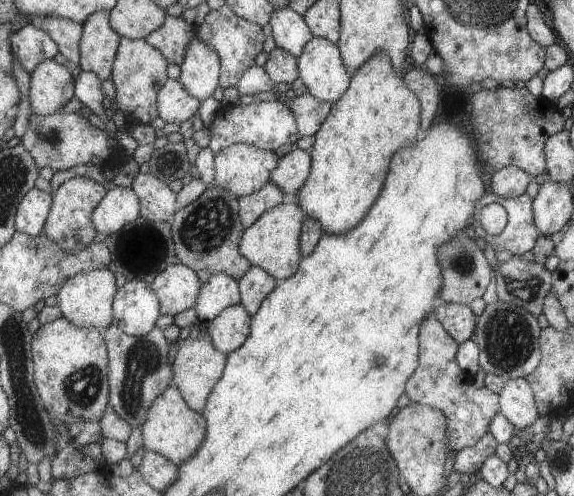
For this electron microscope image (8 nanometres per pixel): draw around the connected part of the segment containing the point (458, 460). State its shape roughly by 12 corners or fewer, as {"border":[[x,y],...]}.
{"border":[[489,432],[476,446],[456,453],[460,475],[481,469],[495,455],[497,440]]}

